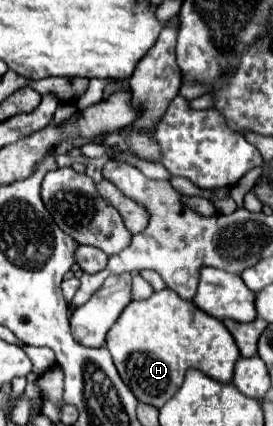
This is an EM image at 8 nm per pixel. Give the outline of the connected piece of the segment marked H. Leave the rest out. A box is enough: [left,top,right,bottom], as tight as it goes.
[106,288,240,408]

